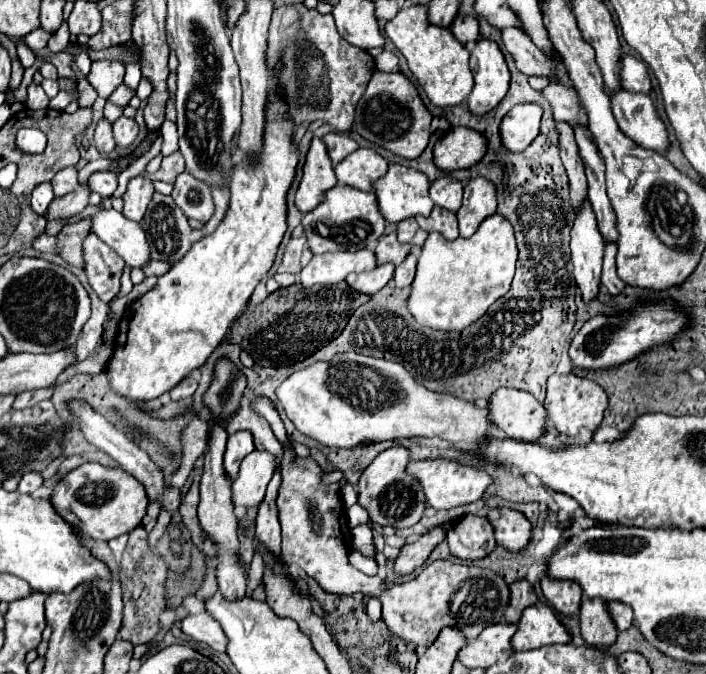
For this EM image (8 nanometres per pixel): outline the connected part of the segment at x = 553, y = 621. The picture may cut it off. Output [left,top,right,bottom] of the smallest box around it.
[513,602,571,652]

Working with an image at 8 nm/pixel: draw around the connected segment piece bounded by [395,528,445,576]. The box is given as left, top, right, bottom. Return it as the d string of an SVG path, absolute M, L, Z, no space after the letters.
M433 528L427 534L423 534L417 542L405 544L395 560L395 574L397 576L409 576L413 570L417 570L427 556L431 554L431 550L443 540L443 530L441 528Z

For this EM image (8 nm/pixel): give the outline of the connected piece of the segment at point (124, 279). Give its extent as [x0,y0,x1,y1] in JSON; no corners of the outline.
[113,266,133,300]

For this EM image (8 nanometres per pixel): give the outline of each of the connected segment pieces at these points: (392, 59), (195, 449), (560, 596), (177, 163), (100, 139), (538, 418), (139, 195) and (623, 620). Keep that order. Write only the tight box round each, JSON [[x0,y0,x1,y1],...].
[[375,50,397,72],[169,418,209,486],[541,574,583,616],[151,152,185,182],[95,118,115,154],[487,388,547,442],[123,176,153,222],[607,602,633,630]]

